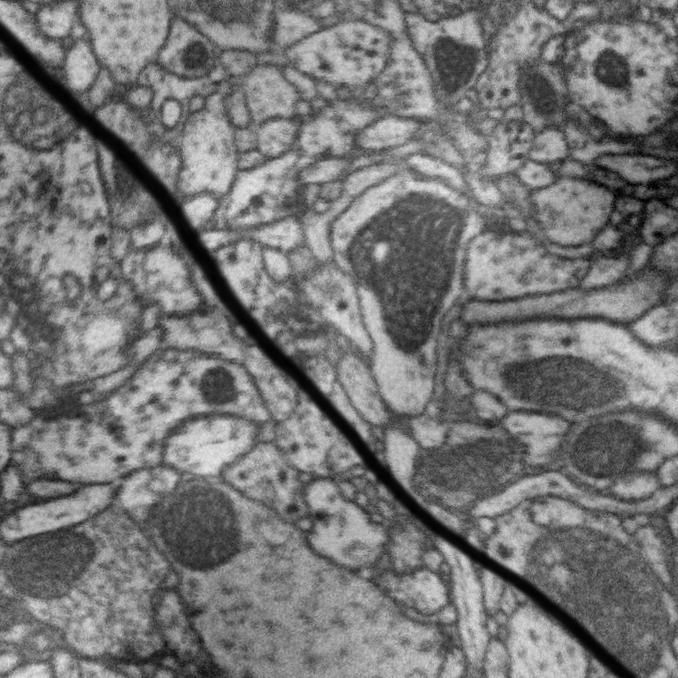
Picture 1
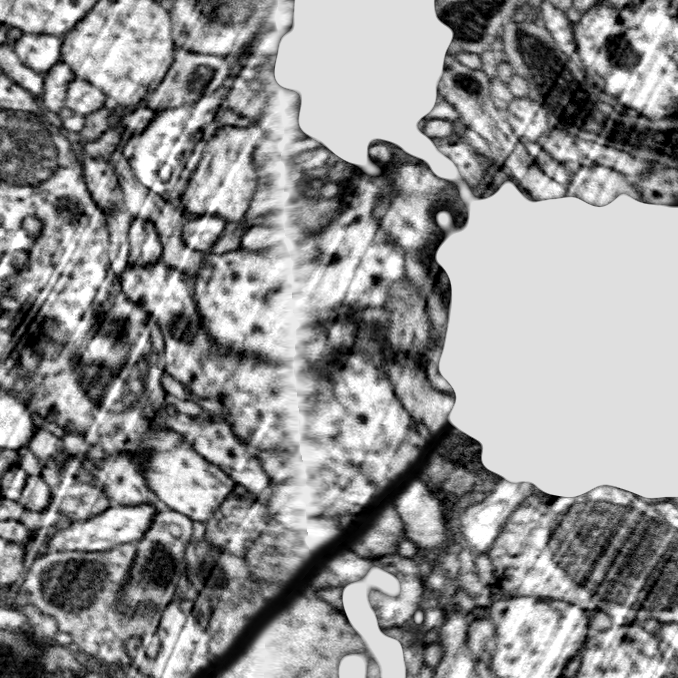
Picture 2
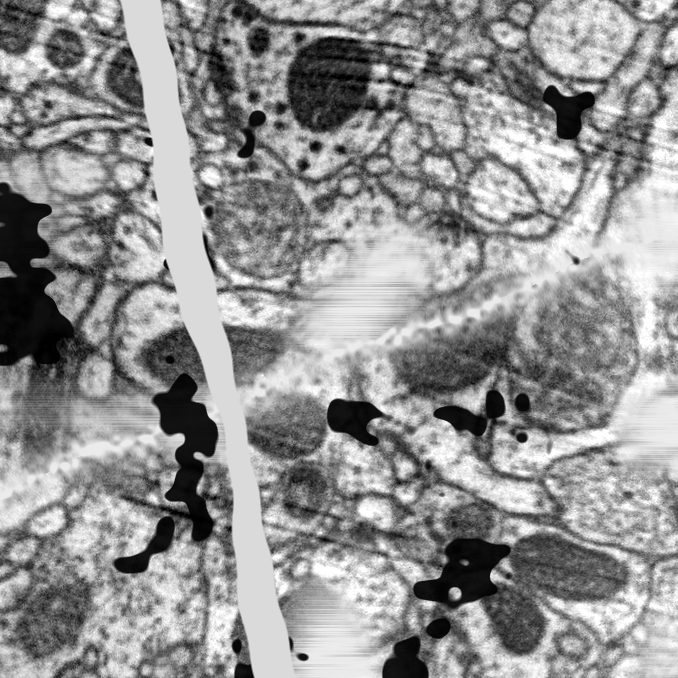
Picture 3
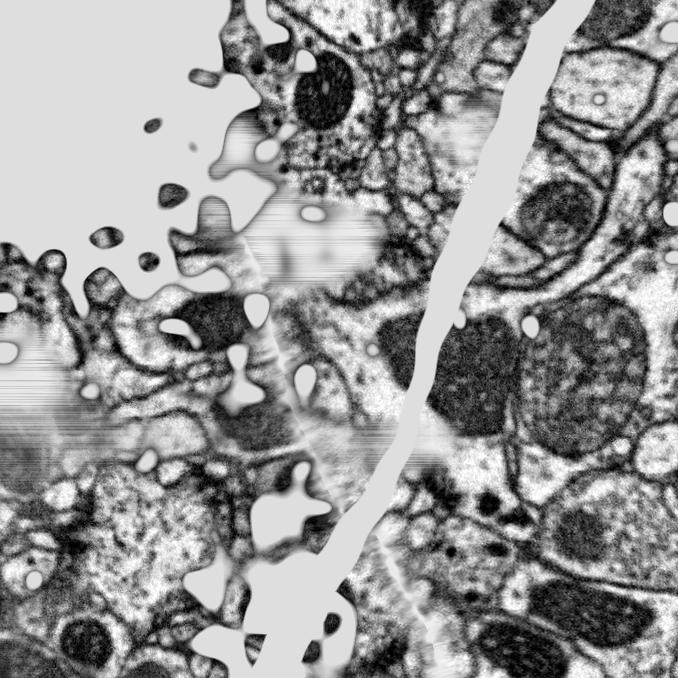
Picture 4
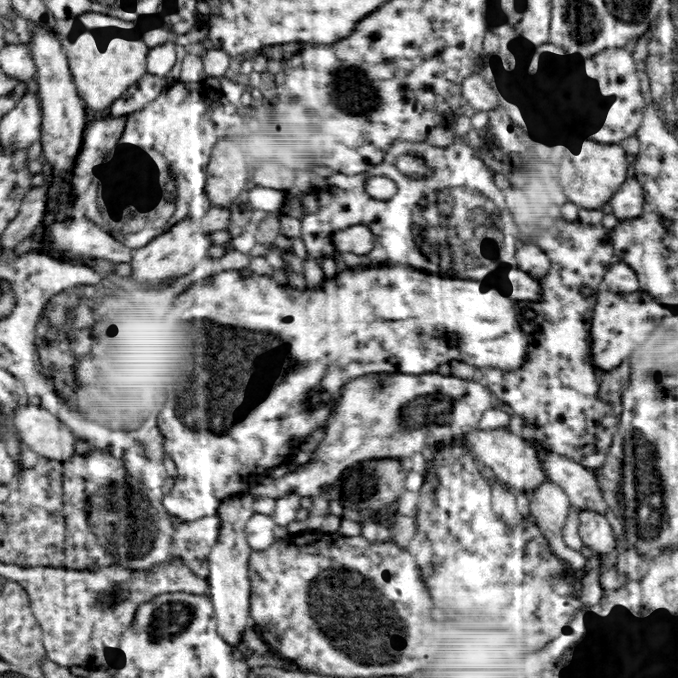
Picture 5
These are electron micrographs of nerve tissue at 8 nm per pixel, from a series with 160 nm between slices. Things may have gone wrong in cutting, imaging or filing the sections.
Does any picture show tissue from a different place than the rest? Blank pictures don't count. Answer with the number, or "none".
none

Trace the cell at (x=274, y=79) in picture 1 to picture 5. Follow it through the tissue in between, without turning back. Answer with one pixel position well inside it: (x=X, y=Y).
(x=227, y=174)

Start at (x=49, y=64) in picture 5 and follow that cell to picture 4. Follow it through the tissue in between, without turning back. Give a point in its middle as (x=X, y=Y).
(x=443, y=375)

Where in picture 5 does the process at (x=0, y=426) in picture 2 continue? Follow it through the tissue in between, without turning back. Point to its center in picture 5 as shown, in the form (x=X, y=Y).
(x=42, y=430)

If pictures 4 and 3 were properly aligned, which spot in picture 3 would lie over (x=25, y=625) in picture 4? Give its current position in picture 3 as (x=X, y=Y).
(x=9, y=665)

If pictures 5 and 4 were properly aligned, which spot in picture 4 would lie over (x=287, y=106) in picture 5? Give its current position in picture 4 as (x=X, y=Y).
(x=367, y=112)

